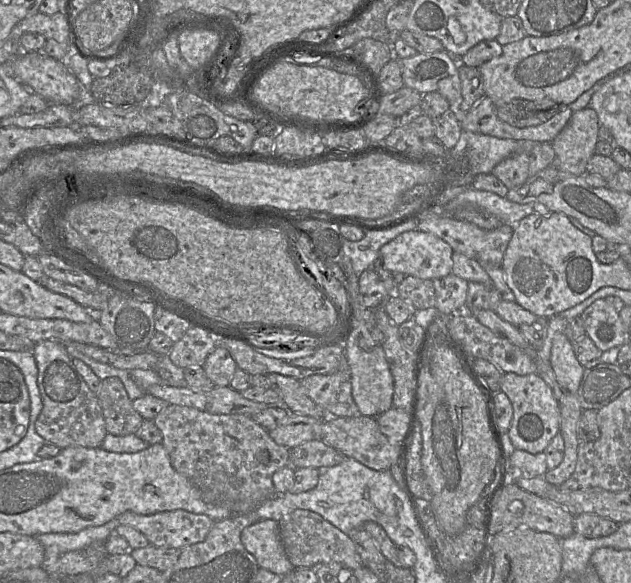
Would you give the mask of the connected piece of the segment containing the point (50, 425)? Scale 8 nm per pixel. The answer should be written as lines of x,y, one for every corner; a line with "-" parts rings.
43,340
36,343
31,351
38,368
37,383
43,404
35,422
36,432
61,449
71,446
101,447
107,434
102,408
97,395
74,367
65,345
59,341

